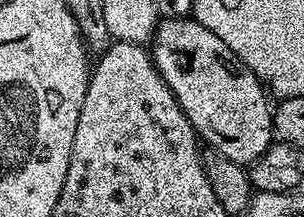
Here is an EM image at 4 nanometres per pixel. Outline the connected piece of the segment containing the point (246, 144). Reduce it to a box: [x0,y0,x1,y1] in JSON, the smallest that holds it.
[149,17,273,165]

